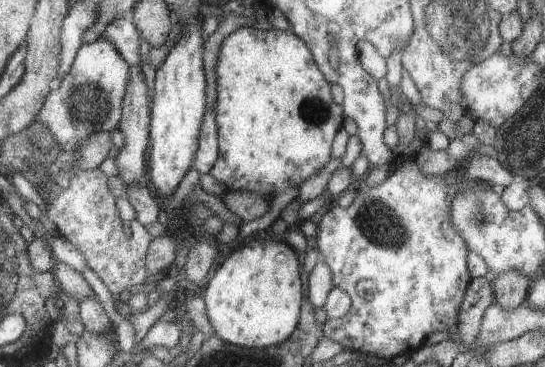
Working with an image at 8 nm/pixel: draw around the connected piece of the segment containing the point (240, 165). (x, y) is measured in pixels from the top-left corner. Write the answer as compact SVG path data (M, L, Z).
M247 26L232 31L219 45L215 81L219 155L208 174L219 185L224 185L226 191L251 191L263 198L274 197L289 187L299 188L307 177L319 173L329 161L333 137L345 118L342 105L335 103L311 52L293 32Z

